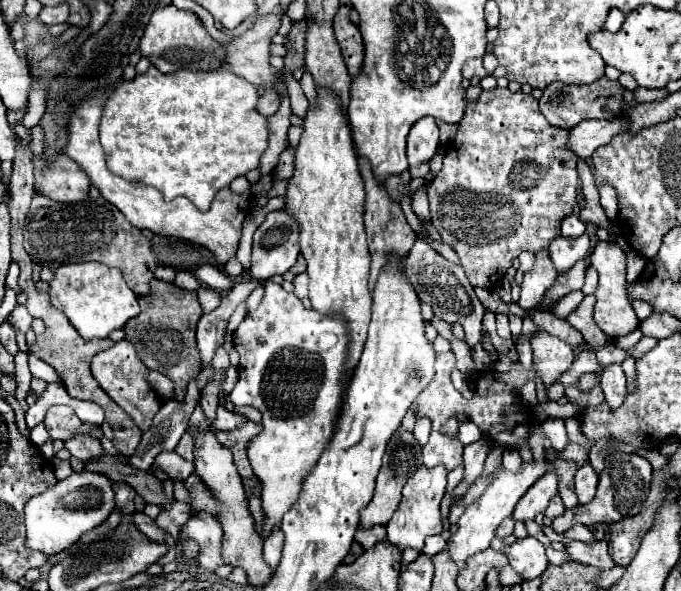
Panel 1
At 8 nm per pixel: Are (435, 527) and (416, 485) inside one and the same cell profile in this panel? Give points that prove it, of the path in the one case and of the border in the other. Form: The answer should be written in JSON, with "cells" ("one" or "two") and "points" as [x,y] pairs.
{"cells":"one","points":[[424,506]]}

